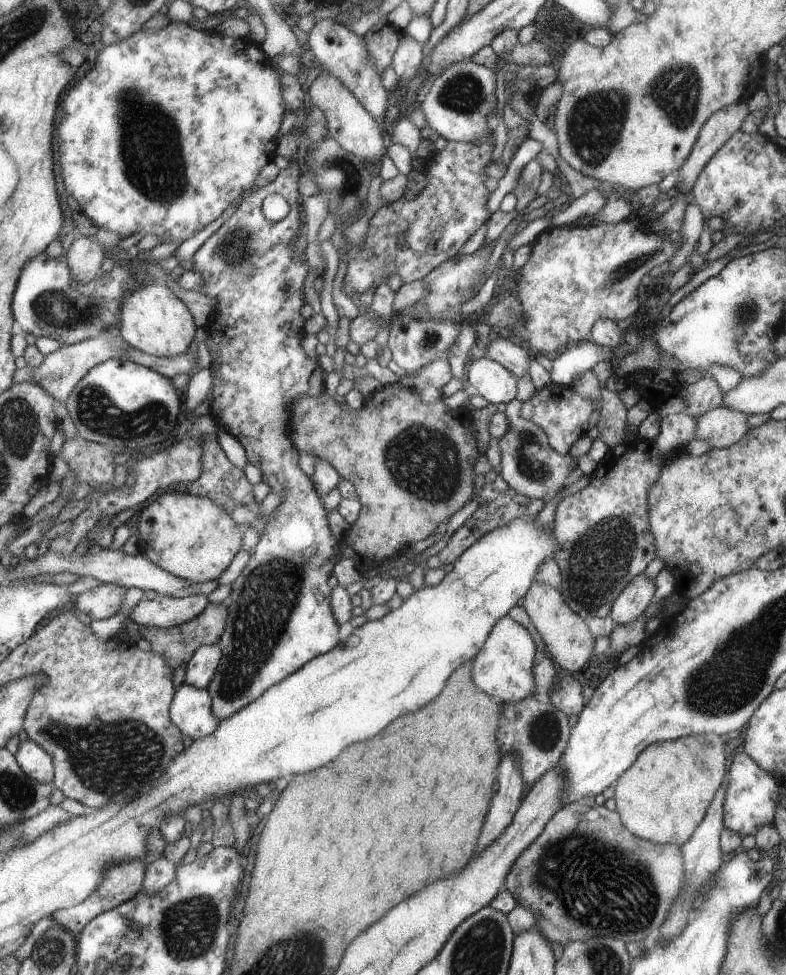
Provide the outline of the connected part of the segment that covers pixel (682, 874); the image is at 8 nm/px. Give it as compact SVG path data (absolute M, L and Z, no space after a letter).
M582 802L564 805L550 821L538 838L527 849L524 849L522 856L516 860L512 870L507 874L503 889L508 890L514 895L516 902L521 907L532 911L536 916L536 930L542 933L553 945L564 948L569 942L586 940L594 937L612 937L620 939L622 942L638 942L654 938L659 934L662 924L667 920L667 914L671 912L671 906L683 893L684 886L687 885L686 863L683 859L681 847L673 844L661 845L653 843L639 836L632 834L623 825L621 814L618 811L609 810L605 805L586 806Z

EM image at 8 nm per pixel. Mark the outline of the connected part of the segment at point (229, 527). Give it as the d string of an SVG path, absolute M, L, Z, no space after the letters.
M169 491L160 494L156 500L140 510L136 530L142 534L138 538L140 555L167 573L195 583L216 581L242 546L242 534L236 526L236 521L221 506L212 502L211 498L188 492Z

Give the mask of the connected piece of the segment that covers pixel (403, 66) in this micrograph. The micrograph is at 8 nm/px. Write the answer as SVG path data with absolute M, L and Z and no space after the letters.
M402 35L400 46L392 59L391 66L397 74L397 78L408 84L419 72L420 63L424 60L424 46L412 35Z

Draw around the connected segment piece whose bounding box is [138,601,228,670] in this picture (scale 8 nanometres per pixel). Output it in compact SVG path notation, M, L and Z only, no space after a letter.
M223 601L220 604L209 602L207 608L204 609L198 617L194 617L183 625L169 629L149 629L144 626L138 626L139 633L141 638L150 642L152 651L156 651L167 659L172 670L175 670L175 668L180 665L184 665L186 668L187 662L191 660L191 657L194 656L195 650L198 649L199 646L216 644L220 640L220 637L223 636L225 626L227 625L227 614L228 601Z

